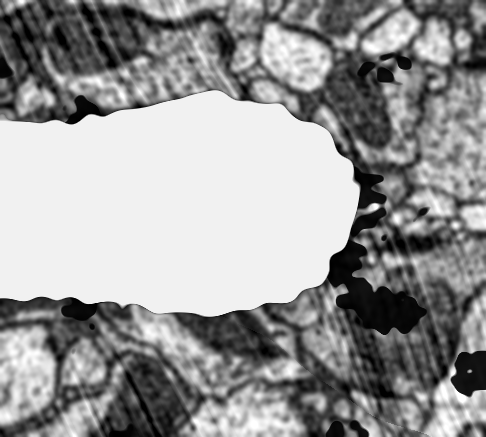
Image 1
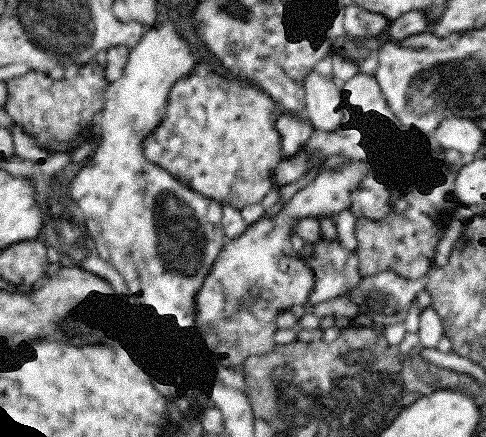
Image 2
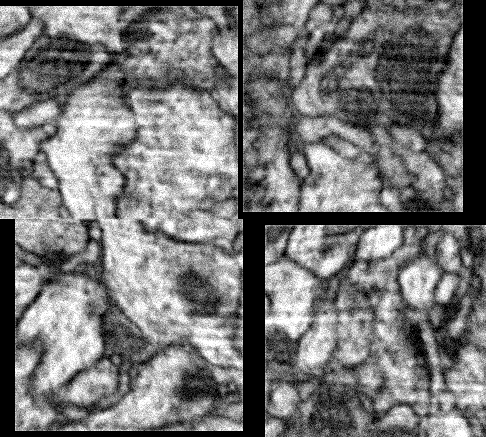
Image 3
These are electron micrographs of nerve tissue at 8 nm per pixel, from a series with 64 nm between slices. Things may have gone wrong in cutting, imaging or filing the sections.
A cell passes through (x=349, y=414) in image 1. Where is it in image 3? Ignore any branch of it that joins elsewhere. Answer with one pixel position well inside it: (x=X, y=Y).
(x=299, y=162)

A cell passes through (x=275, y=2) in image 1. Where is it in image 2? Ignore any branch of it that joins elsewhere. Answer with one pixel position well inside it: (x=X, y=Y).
(x=410, y=23)

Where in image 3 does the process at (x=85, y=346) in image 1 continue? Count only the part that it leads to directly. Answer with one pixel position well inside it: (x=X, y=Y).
(x=85, y=388)

